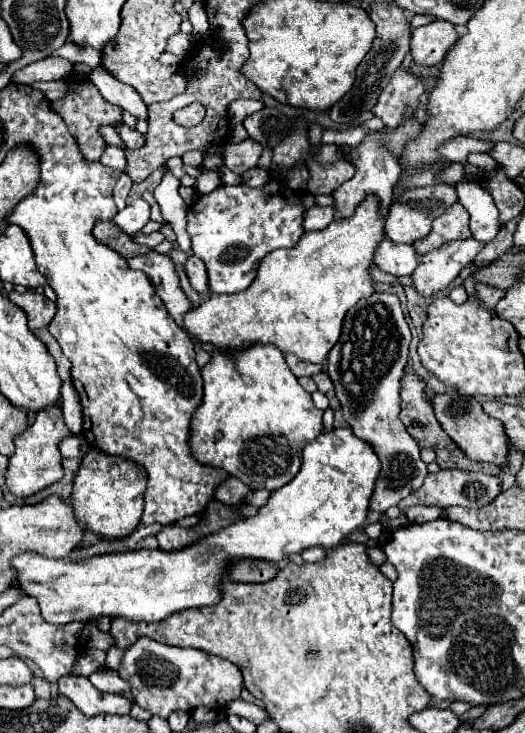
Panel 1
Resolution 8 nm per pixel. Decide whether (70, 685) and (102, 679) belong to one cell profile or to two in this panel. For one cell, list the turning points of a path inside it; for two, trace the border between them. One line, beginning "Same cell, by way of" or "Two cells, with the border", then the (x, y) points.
Two cells, with the border (91, 679), (93, 685), (98, 690), (100, 690), (100, 692), (106, 692), (106, 694), (121, 695)

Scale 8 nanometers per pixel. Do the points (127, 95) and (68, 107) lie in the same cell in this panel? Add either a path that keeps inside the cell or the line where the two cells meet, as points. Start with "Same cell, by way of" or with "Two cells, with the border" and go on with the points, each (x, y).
Two cells, with the border (88, 79), (97, 87), (97, 90), (99, 90), (101, 96), (107, 102), (119, 106), (122, 110)

